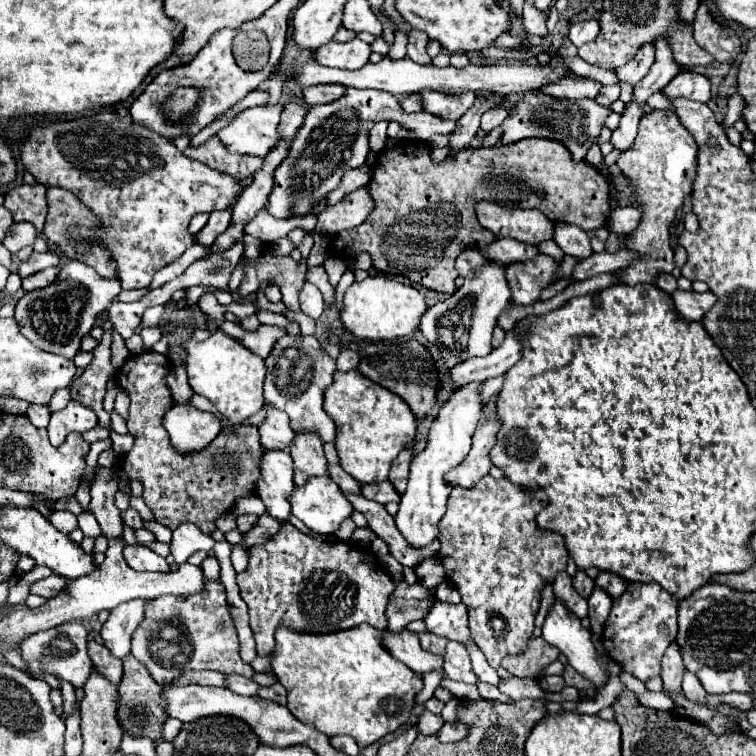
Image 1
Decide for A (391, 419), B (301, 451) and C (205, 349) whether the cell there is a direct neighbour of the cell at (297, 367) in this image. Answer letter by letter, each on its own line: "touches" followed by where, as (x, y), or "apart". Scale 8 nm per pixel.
A: touches (325, 410)
B: touches (313, 433)
C: touches (264, 380)

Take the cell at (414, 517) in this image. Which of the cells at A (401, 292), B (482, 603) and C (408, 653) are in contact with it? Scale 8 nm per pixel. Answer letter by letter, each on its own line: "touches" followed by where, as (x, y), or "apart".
A: apart
B: touches (443, 514)
C: apart

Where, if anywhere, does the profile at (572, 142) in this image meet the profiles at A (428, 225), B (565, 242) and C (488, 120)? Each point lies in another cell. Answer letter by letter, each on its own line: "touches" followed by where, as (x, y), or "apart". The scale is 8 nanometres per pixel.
A: touches (549, 139)
B: apart
C: touches (504, 118)

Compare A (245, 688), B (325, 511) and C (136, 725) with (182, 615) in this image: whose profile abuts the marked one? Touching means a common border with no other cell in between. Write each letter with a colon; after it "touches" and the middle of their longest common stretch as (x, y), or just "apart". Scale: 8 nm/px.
A: touches (239, 674)
B: apart
C: touches (146, 668)

